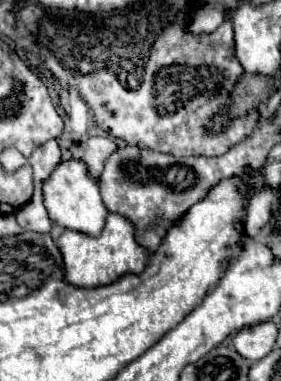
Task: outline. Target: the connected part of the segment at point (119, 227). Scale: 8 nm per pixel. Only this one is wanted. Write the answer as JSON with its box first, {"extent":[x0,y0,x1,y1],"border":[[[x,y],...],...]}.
{"extent":[57,213,147,287],"border":[[[109,213],[105,229],[101,231],[99,237],[89,237],[77,231],[63,231],[63,235],[57,241],[57,247],[61,249],[63,255],[63,265],[65,265],[65,281],[69,285],[77,287],[97,287],[97,285],[111,285],[119,277],[127,273],[143,273],[147,257],[145,249],[137,245],[135,235],[133,235],[133,225],[115,213]]]}

